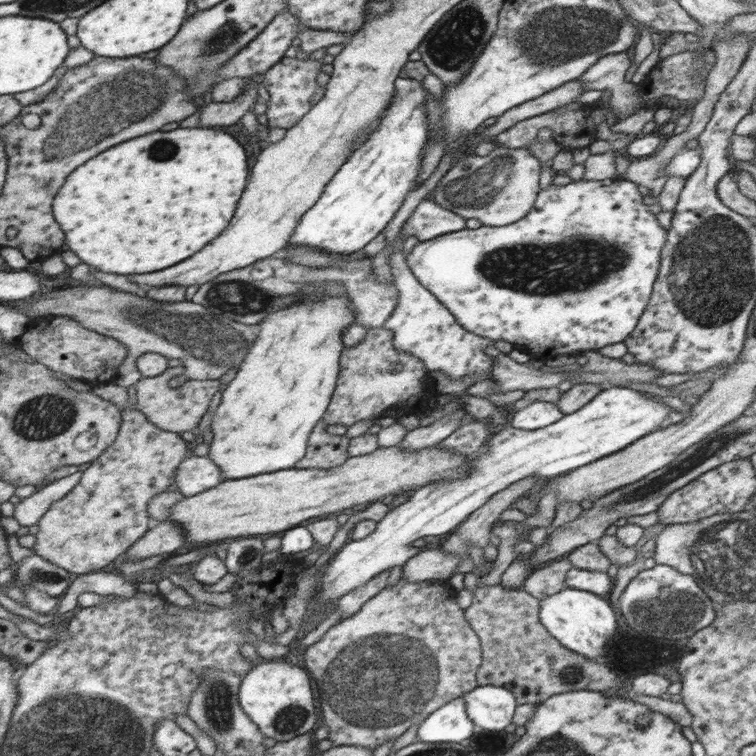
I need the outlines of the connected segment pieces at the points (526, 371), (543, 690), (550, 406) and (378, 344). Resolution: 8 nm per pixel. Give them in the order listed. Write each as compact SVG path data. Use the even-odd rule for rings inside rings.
M501 353L500 355L497 355L496 357L493 357L494 358L494 361L493 361L493 364L492 364L492 376L491 378L494 380L494 381L497 381L498 384L501 384L501 393L504 393L504 392L511 392L511 390L523 390L523 391L527 391L527 390L535 390L536 388L553 388L553 387L556 387L559 383L565 381L565 380L575 380L575 374L573 374L574 378L567 378L563 373L550 373L550 372L547 372L545 370L541 370L541 369L533 369L531 366L528 366L527 364L523 364L523 363L517 363L514 361L513 358L511 357L508 357L506 354L503 354Z
M499 584L481 585L474 590L474 593L471 604L463 612L465 613L466 621L478 635L479 640L482 641L483 662L482 668L478 672L476 686L491 685L510 690L515 694L514 699L517 705L535 705L542 700L549 699L550 696L583 688L603 692L607 688L615 686L616 682L616 688L621 686L621 681L613 671L607 669L606 665L589 660L585 656L571 651L546 631L546 627L538 617L541 605L537 597L517 589L505 589Z
M534 401L511 413L510 420L515 428L537 430L559 420L563 415L553 403Z
M381 326L366 329L365 336L359 344L345 348L341 358L342 375L338 378L337 390L323 418L328 425L351 426L355 420L366 422L387 410L389 406L397 410L399 404L419 404L421 410L425 408L425 398L421 392L425 364L422 364L417 356L395 349L392 342L393 332Z

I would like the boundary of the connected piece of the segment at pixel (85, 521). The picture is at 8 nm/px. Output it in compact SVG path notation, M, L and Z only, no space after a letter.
M134 405L122 409L122 428L113 446L89 465L77 488L61 501L53 503L38 523L39 531L35 535L37 540L33 548L35 554L77 575L105 568L117 556L122 556L142 540L153 528L155 520L149 513L150 501L156 495L174 489L175 472L190 454L189 443L181 438L181 434L159 428Z

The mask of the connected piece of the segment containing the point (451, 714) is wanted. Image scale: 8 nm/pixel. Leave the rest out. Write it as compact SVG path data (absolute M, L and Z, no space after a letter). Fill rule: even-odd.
M459 697L446 702L422 720L417 728L415 740L425 743L457 743L470 738L475 730L466 712L465 701L463 697Z

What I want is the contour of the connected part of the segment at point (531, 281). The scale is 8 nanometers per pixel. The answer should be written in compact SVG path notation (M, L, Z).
M611 178L605 180L583 180L579 179L576 181L571 181L565 185L548 185L538 194L538 199L535 200L535 204L533 206L533 210L529 212L523 219L519 219L515 223L511 223L505 226L483 226L481 225L479 228L475 229L467 229L466 227L458 230L457 232L450 232L446 235L438 236L435 239L426 240L423 242L418 242L415 244L409 253L404 255L405 265L409 267L411 274L417 279L417 282L420 286L427 290L430 294L432 294L436 300L442 304L452 315L454 321L462 326L465 330L472 332L473 334L490 338L493 342L496 340L505 340L505 342L509 342L509 344L514 345L514 347L521 346L521 349L527 352L533 352L533 354L539 354L539 359L543 356L543 354L553 354L557 356L557 354L569 354L569 352L573 353L573 350L580 350L580 353L584 350L593 350L598 351L599 348L603 348L603 346L607 346L609 344L615 344L617 342L623 342L629 335L630 332L634 330L637 326L637 318L641 318L642 312L647 307L647 300L650 300L650 296L653 294L654 284L653 282L657 282L655 280L655 276L657 274L657 266L659 265L659 250L662 250L661 246L663 246L663 240L665 240L665 230L657 224L657 220L655 220L655 216L647 210L647 206L643 204L643 200L641 200L641 194L639 194L639 190L637 190L637 186L633 181L628 181L623 178Z

